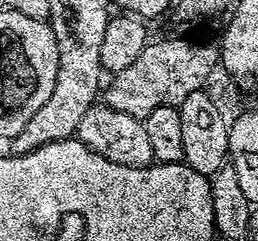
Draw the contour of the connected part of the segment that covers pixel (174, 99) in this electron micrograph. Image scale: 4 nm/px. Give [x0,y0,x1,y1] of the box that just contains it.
[102,38,220,120]

